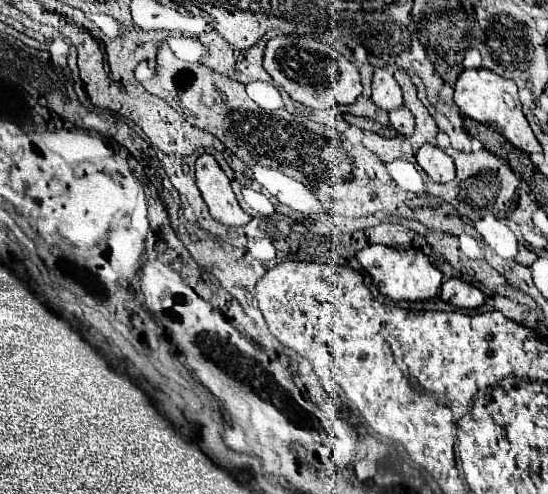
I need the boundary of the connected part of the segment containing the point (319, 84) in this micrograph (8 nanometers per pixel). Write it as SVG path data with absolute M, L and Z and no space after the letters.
M280 35L270 39L264 51L264 69L294 101L310 109L346 105L356 101L362 93L356 65L340 55L334 47L304 35Z

